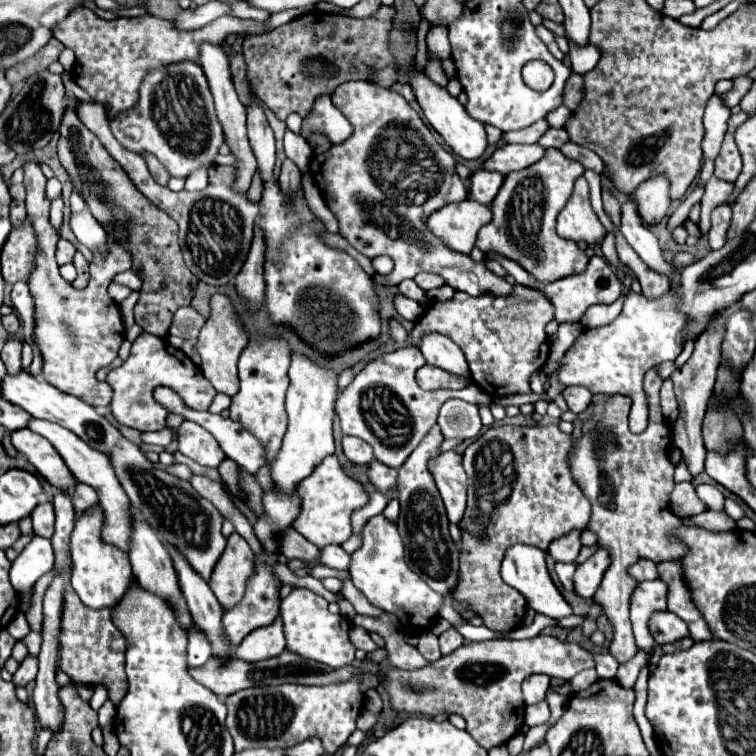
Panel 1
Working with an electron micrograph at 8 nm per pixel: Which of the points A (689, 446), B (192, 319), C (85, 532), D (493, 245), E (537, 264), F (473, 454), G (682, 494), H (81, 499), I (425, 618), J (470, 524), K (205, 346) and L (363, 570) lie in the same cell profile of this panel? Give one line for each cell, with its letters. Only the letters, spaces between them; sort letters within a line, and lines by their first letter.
A
B
C
D E
F J
G
H
I L
K

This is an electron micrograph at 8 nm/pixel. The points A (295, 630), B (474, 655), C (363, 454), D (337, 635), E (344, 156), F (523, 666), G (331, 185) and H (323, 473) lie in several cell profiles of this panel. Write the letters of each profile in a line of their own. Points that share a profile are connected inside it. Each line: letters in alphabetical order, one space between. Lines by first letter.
A D
B F
C
E G
H

